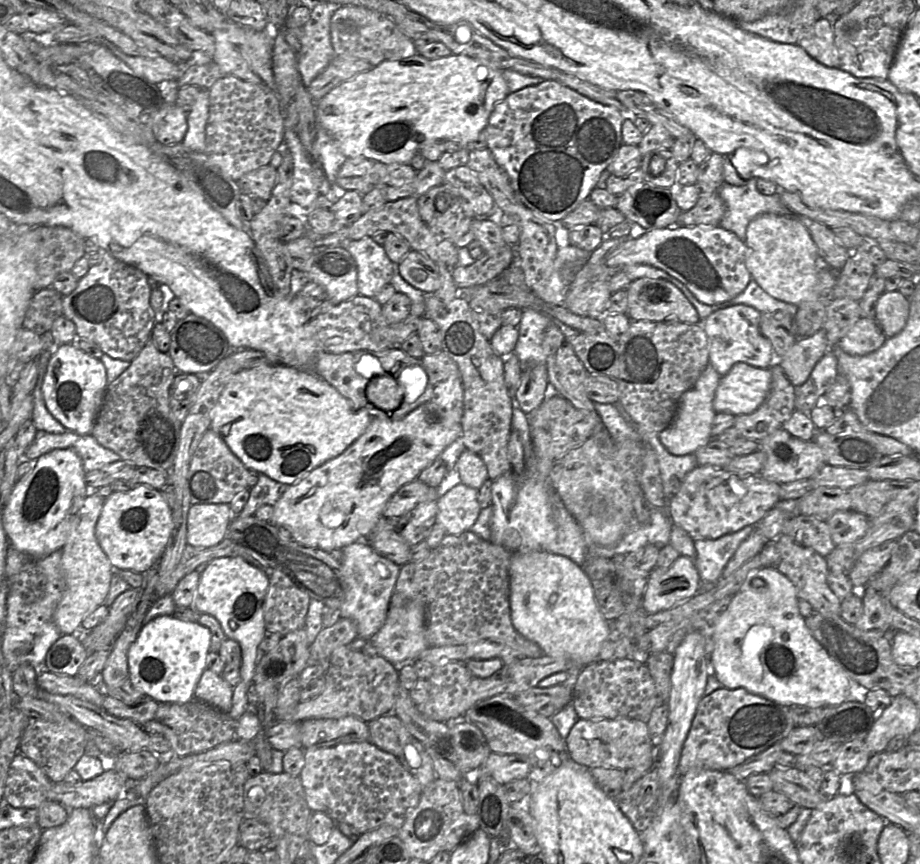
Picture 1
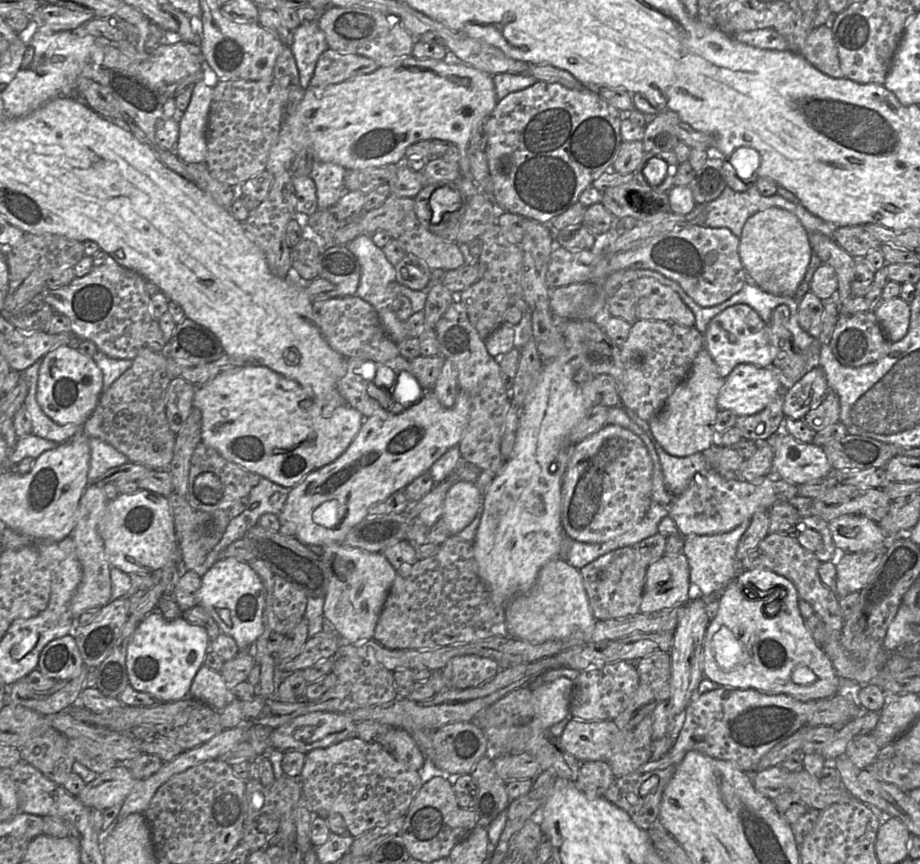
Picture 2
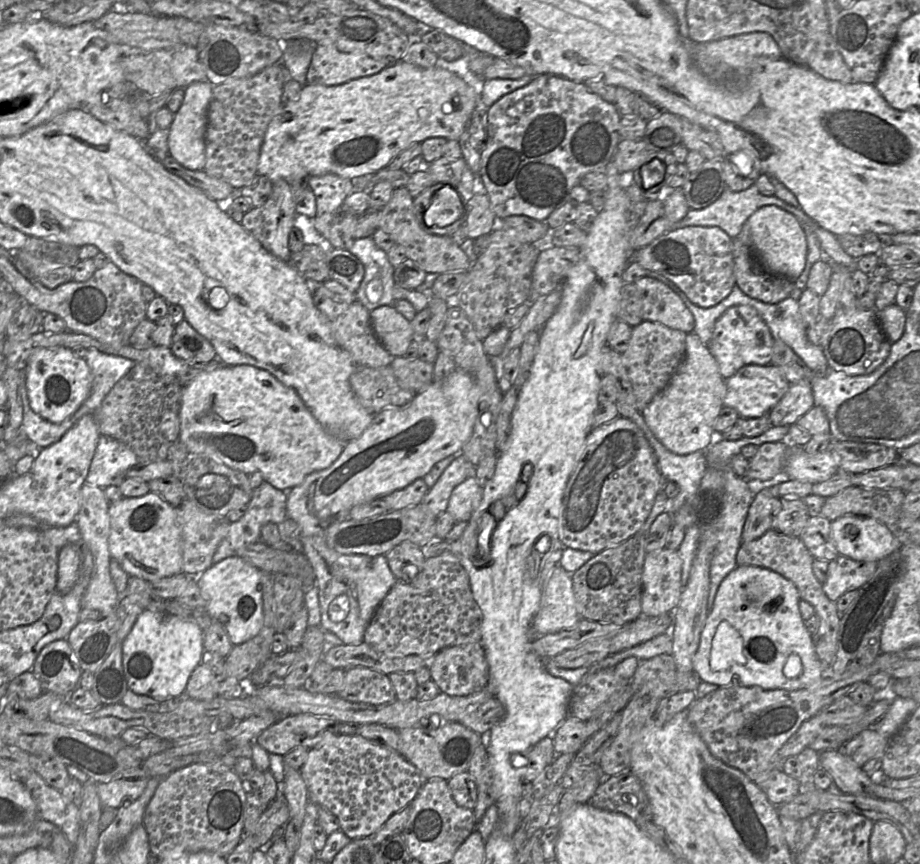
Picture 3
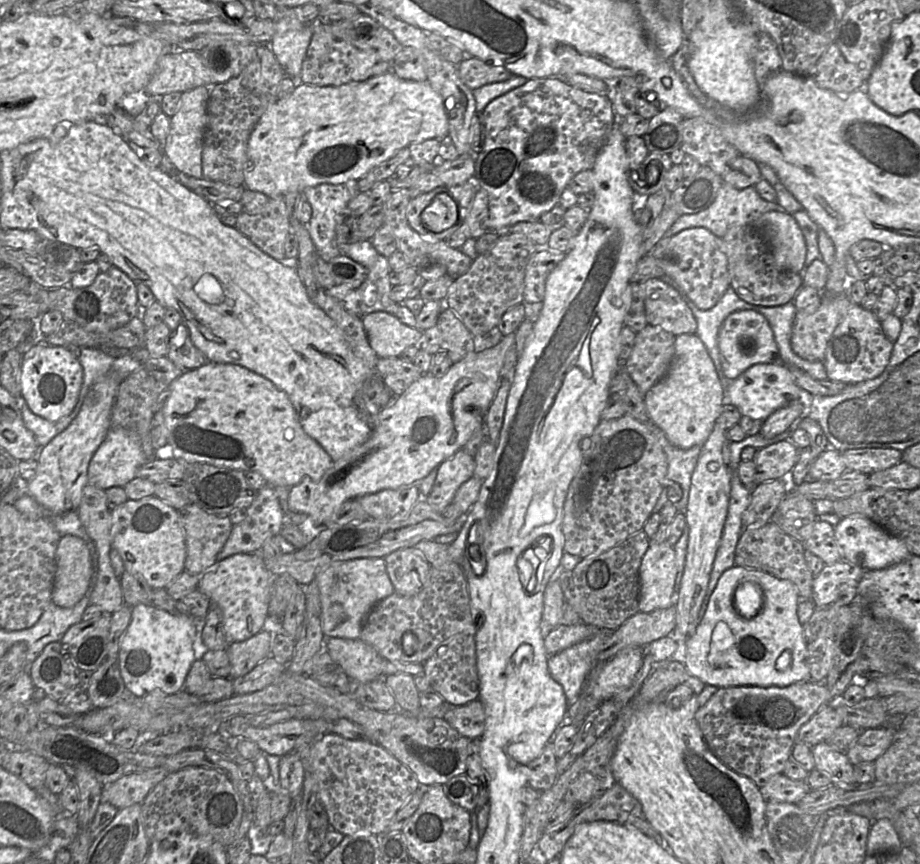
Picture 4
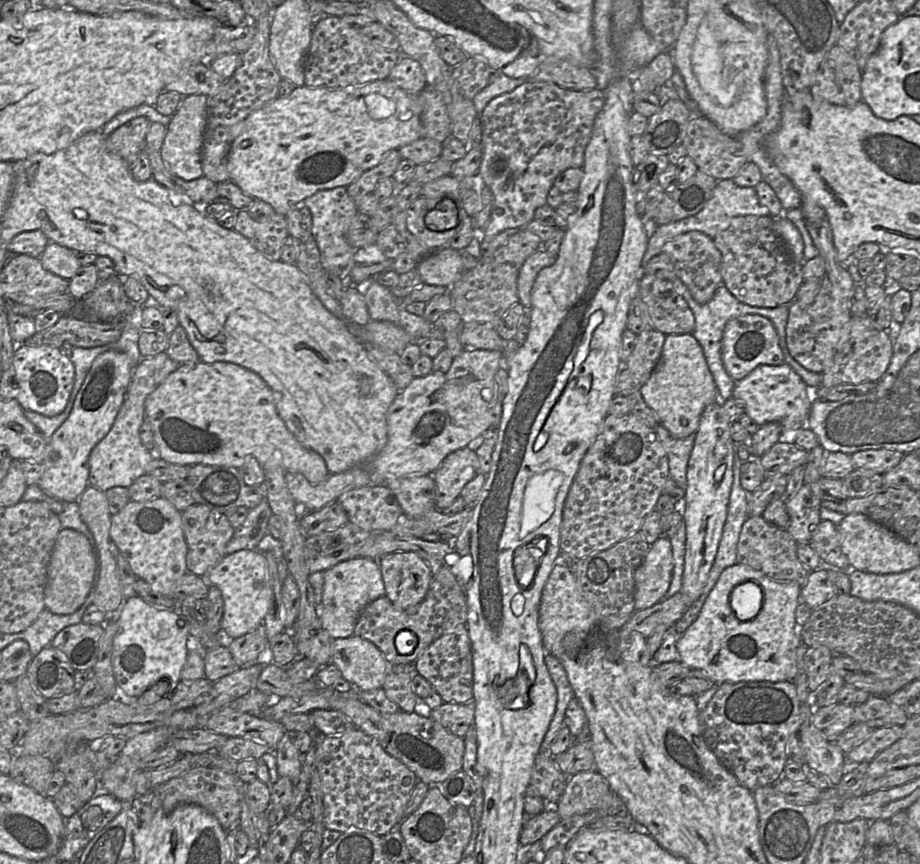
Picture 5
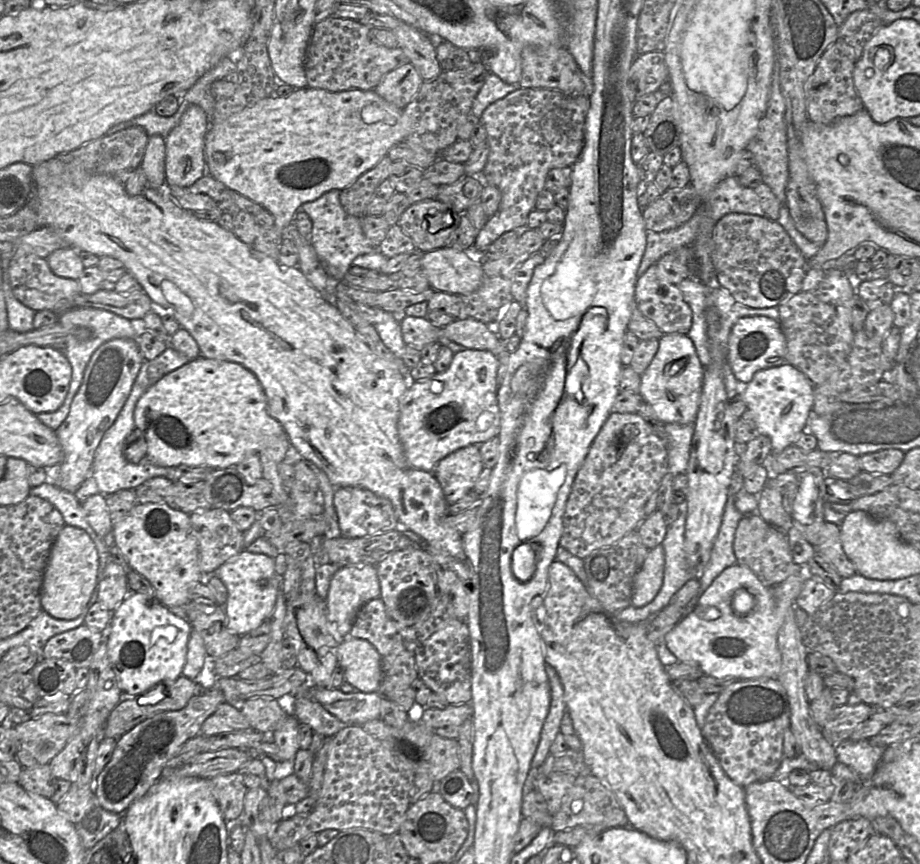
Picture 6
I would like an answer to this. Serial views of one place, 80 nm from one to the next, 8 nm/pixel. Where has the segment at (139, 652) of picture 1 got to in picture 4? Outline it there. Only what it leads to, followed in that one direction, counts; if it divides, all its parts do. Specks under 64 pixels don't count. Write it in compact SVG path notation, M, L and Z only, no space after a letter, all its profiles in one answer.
M138 604L131 609L131 621L121 639L117 659L126 689L137 697L154 691L170 695L183 690L196 659L193 643L197 631L193 618L171 614L152 604Z

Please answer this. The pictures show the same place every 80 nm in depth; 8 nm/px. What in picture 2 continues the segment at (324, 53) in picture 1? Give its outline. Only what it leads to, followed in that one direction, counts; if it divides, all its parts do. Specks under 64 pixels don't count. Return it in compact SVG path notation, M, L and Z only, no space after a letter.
M317 18L303 22L300 24L292 34L292 42L288 46L294 56L296 66L299 73L299 83L305 90L309 86L310 79L313 76L318 58L329 48L323 31L318 26Z

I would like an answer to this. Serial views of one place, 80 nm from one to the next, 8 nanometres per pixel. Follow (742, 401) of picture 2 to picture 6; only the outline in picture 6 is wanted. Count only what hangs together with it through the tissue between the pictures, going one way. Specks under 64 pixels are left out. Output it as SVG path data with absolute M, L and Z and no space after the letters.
M785 364L757 371L752 380L742 384L741 395L747 409L751 410L757 424L757 434L770 438L772 452L779 454L794 445L799 434L807 428L814 405L815 386L796 367Z

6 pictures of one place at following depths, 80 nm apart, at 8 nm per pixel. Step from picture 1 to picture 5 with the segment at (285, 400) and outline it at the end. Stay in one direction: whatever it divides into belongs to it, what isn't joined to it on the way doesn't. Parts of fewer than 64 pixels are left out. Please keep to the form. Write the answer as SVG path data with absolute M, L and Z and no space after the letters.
M236 363L181 364L146 398L145 419L153 432L157 455L170 463L240 468L248 458L254 457L262 468L282 466L285 472L302 474L314 485L325 481L330 474L324 458L302 445L279 416L278 393L257 373Z

